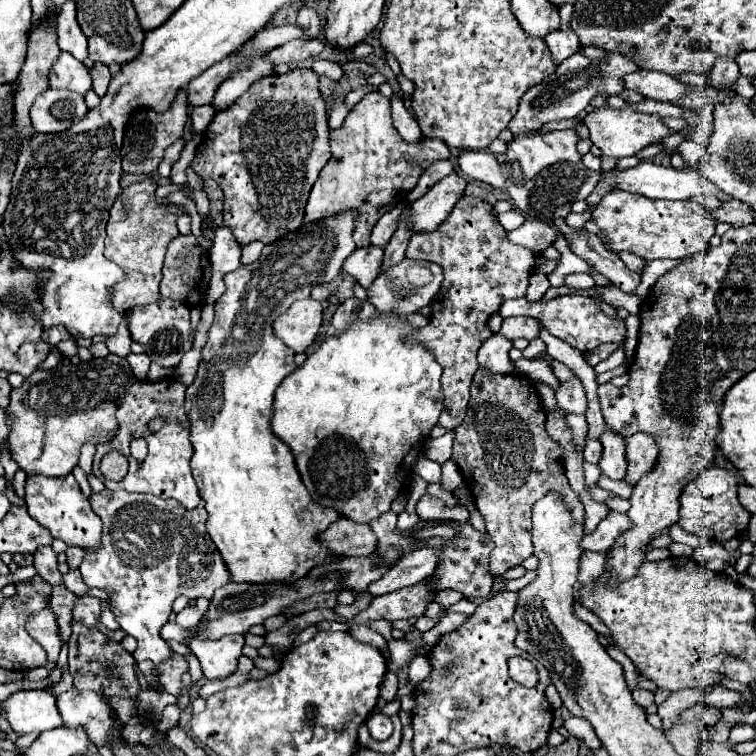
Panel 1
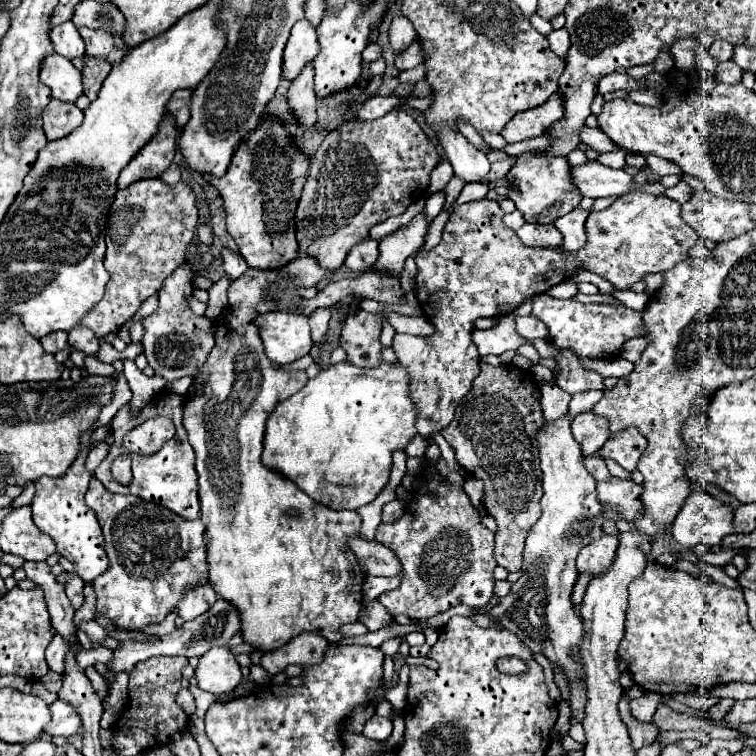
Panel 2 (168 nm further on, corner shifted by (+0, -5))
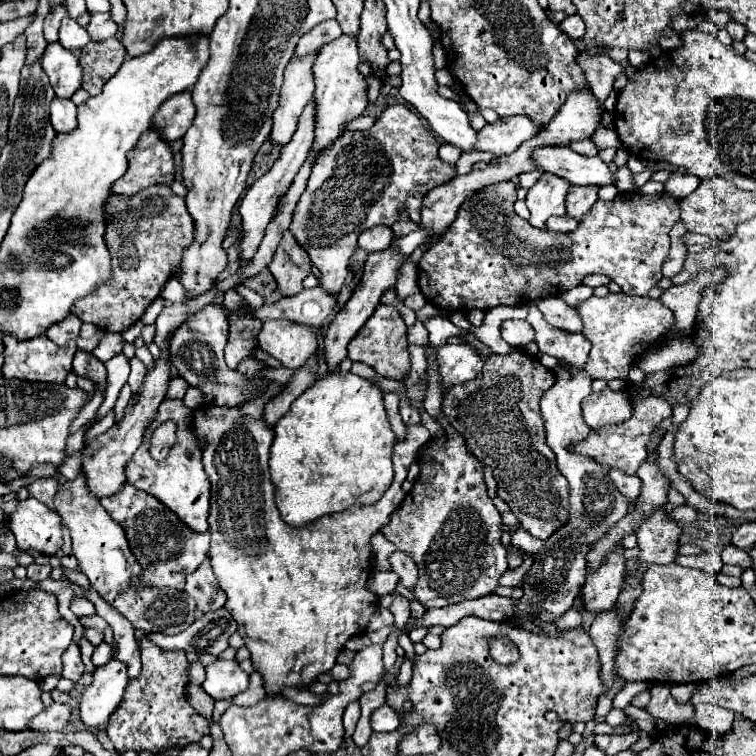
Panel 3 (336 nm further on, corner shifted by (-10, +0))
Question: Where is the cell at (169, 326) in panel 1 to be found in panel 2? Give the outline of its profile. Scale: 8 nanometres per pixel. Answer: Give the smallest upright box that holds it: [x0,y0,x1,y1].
[142,263,214,383]

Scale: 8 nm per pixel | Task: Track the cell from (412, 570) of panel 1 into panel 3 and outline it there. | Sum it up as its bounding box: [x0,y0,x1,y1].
[368,572,398,596]

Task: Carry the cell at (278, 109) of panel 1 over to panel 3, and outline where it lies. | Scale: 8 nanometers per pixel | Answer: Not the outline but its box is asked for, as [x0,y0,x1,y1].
[268,230,312,296]

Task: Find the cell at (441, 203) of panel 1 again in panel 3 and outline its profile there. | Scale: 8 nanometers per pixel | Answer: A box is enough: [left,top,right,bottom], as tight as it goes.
[324,246,406,370]

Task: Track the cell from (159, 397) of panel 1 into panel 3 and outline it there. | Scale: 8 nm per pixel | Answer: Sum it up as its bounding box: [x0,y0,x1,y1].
[124,398,210,532]

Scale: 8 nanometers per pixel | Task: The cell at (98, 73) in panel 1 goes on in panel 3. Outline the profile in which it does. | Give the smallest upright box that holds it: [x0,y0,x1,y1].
[80,38,126,96]

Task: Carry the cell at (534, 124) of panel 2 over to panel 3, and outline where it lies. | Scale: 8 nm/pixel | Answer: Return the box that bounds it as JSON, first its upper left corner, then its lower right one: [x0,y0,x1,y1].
[478,116,540,158]

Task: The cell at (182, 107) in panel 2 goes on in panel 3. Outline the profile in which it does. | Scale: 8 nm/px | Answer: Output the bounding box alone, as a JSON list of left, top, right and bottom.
[154,90,196,142]

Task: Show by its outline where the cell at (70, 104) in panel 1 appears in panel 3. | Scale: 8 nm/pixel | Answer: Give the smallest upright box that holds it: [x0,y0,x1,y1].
[50,98,76,132]

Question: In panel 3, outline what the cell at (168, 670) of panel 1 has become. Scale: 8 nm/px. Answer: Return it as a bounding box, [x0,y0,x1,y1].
[106,638,208,754]

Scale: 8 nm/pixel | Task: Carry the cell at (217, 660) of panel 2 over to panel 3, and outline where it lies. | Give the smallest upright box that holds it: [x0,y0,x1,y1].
[202,660,248,698]

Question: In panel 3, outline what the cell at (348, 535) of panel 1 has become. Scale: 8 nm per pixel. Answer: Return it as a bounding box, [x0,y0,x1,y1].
[388,550,418,588]

